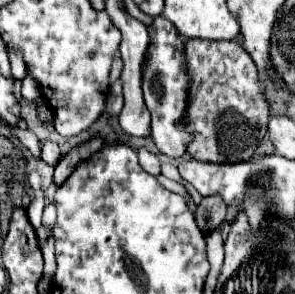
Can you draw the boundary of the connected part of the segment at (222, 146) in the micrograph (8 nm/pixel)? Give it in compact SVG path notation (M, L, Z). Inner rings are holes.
M187 41L185 57L191 73L185 125L193 137L187 155L205 163L251 161L269 123L269 105L253 59L237 41Z

